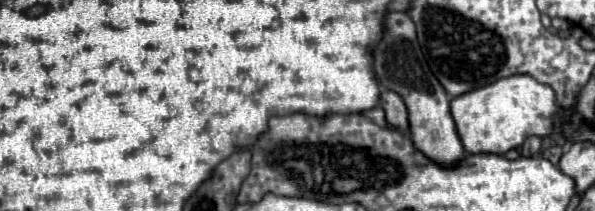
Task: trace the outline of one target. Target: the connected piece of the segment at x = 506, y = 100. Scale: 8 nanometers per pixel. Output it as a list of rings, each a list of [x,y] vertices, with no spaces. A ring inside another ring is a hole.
[[[528,74],[500,78],[488,86],[452,98],[452,116],[468,154],[506,154],[522,146],[528,136],[548,136],[558,116],[556,94]]]

